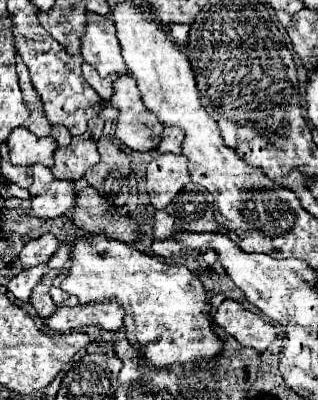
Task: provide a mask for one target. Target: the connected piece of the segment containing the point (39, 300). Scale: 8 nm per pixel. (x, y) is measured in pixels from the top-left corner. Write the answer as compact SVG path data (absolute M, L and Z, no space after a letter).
M50 270L48 274L42 276L40 284L36 284L36 288L32 290L30 294L30 304L36 308L36 312L42 316L42 318L48 318L48 314L52 314L52 310L56 310L56 304L54 300L50 298L48 290L52 286L52 280L60 274L60 270Z

